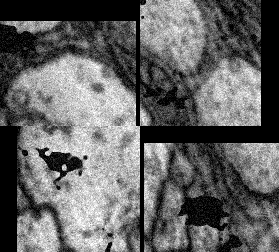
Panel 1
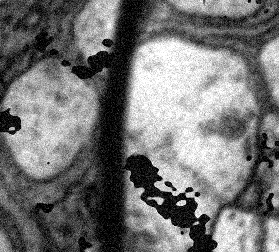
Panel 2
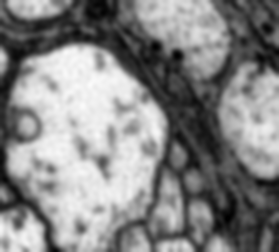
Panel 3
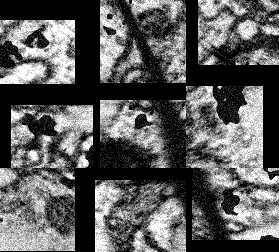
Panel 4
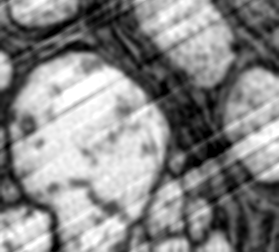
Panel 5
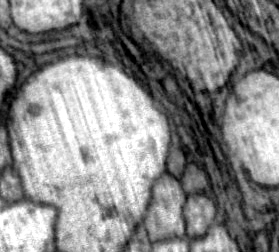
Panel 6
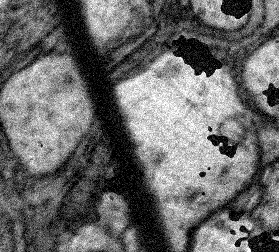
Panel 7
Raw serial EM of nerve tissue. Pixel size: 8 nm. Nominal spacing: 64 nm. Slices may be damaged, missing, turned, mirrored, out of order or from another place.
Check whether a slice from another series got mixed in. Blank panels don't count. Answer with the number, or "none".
4

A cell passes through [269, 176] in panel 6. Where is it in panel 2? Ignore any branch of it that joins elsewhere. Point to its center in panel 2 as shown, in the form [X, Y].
[48, 116]

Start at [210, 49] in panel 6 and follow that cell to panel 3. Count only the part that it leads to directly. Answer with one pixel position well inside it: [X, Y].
[174, 11]

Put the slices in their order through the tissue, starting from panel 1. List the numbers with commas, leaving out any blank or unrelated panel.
1, 2, 3, 7, 5, 6

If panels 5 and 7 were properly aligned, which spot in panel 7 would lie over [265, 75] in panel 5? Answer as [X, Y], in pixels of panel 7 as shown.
[42, 67]

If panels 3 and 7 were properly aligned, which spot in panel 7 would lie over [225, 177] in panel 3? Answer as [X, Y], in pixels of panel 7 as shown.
[83, 169]

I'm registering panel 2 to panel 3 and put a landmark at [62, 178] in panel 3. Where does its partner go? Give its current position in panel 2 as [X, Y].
[191, 178]

